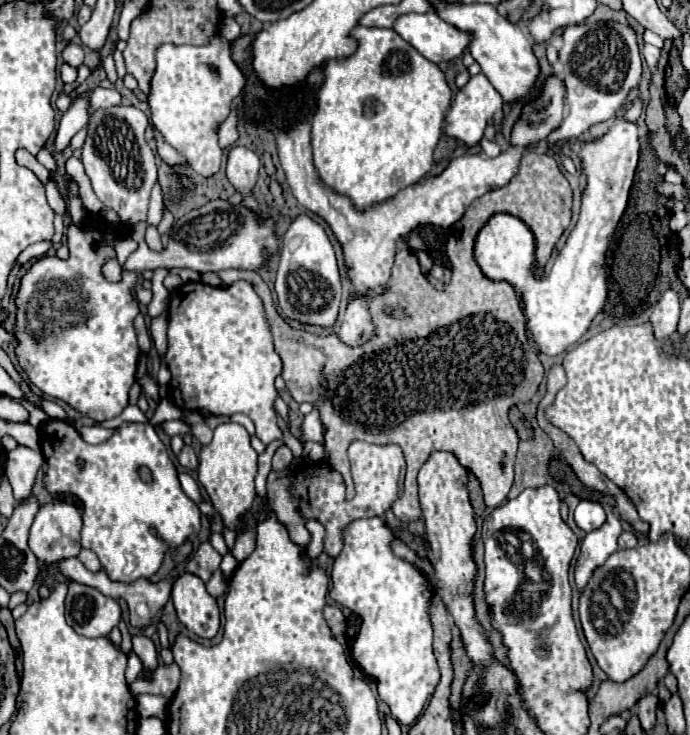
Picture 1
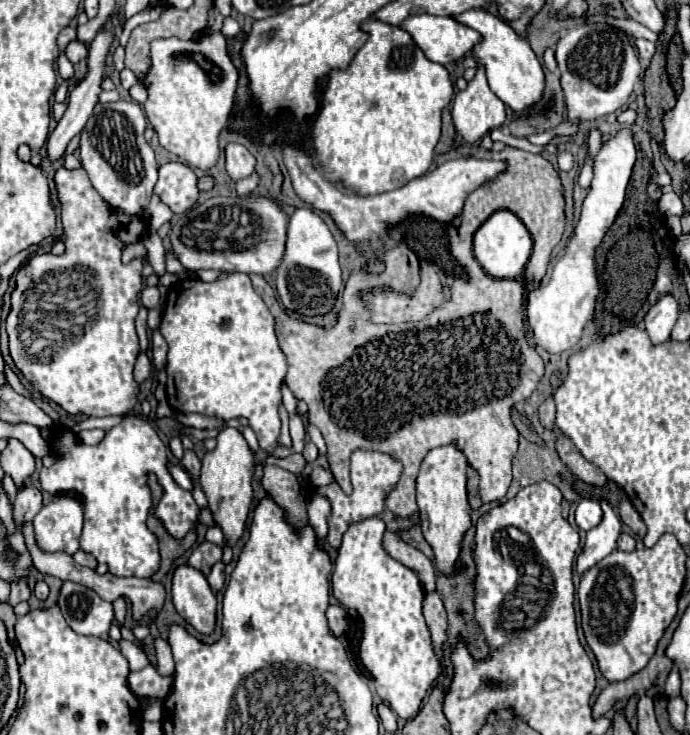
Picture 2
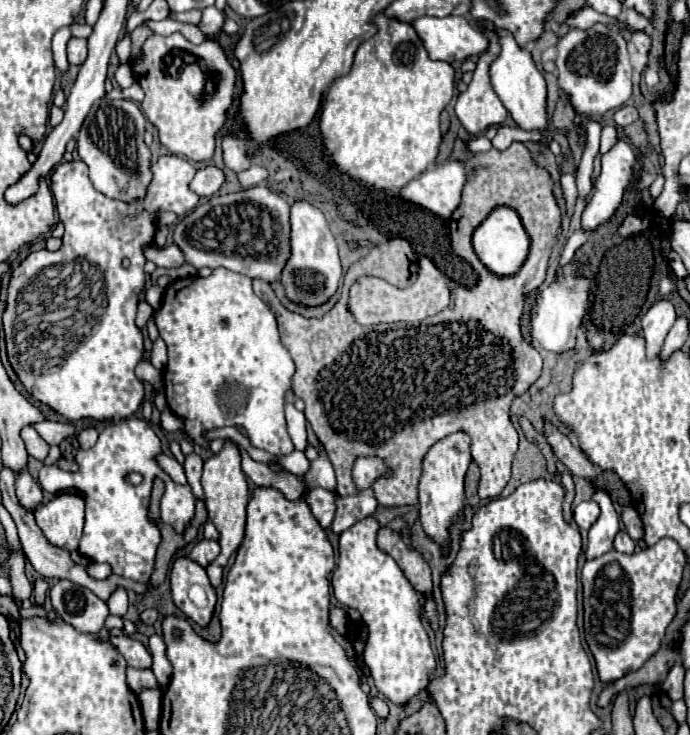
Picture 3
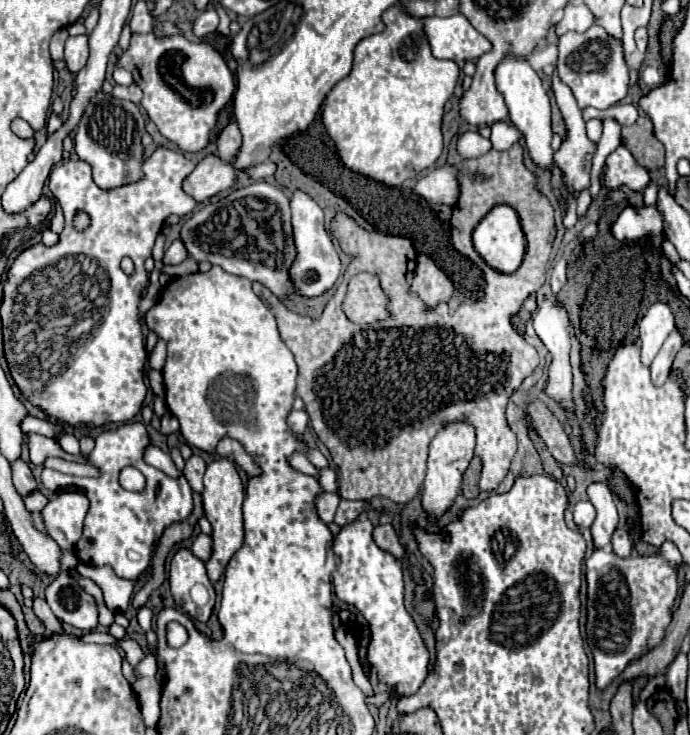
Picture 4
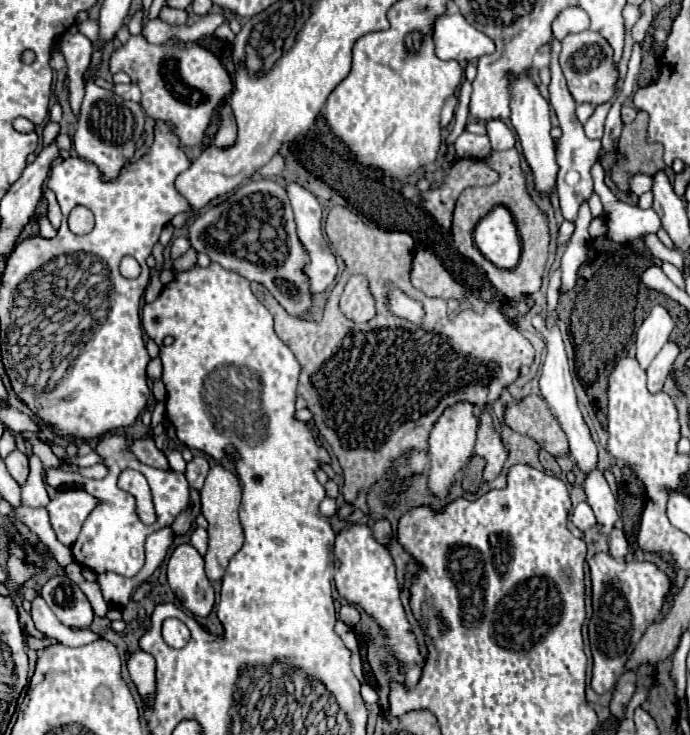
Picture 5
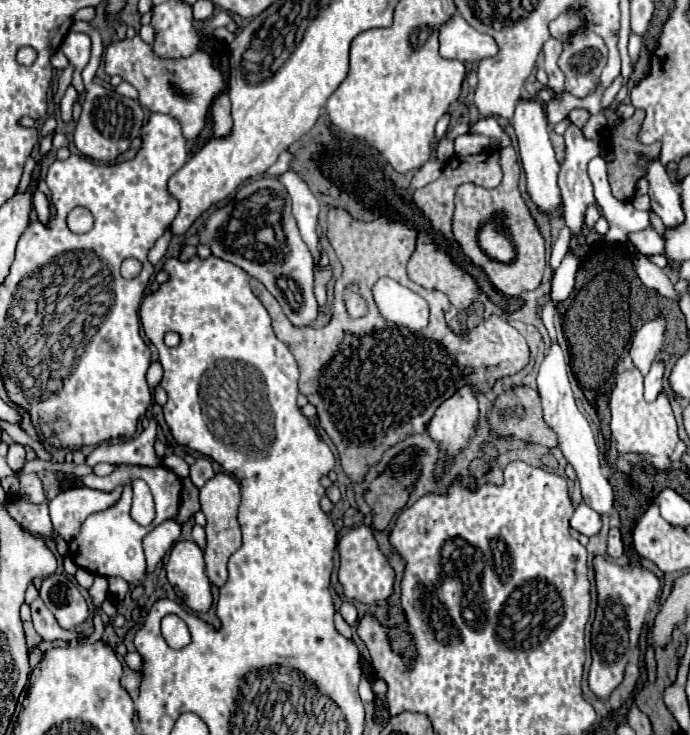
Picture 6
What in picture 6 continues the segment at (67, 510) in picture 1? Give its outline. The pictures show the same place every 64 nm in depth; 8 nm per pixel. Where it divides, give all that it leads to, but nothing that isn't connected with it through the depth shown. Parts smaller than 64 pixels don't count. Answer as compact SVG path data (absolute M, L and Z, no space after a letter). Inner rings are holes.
M76 486L62 490L54 500L50 500L50 518L56 534L60 534L66 542L70 542L80 524L94 512L108 510L116 500L120 500L120 488L112 492L100 492L88 486Z

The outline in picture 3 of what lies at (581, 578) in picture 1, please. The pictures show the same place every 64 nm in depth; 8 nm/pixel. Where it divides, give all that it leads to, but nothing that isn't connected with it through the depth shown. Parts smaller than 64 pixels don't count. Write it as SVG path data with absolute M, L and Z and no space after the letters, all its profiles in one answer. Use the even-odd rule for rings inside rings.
M596 490L592 500L600 506L600 516L596 524L592 524L588 532L588 548L586 548L586 558L596 558L612 548L612 540L616 532L620 530L620 518L612 506L612 500L606 490Z

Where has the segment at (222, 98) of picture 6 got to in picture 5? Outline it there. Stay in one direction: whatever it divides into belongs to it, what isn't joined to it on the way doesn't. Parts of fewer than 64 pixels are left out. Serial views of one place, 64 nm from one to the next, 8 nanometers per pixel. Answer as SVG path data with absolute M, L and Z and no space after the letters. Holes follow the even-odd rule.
M224 102L220 106L220 128L216 132L214 144L220 146L220 148L224 148L224 146L230 146L234 140L236 140L236 122L234 122L230 104Z

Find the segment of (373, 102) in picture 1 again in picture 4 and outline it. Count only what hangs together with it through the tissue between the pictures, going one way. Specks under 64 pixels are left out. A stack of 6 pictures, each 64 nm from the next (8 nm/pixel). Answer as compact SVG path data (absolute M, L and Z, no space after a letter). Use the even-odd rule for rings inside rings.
M394 4L382 14L382 20L386 30L360 40L354 50L352 72L326 96L322 106L322 122L338 148L340 160L350 170L366 174L388 186L400 186L424 168L434 166L442 154L440 124L444 104L458 84L460 68L454 60L438 60L432 56L428 38L424 36L424 18L416 18L400 4Z

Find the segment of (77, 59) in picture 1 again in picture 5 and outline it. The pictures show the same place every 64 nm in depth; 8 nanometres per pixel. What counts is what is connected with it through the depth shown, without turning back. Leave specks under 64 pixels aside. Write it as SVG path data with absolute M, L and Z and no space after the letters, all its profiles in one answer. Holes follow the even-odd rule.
M66 32L62 36L60 42L60 50L68 62L68 78L70 78L70 106L74 110L74 114L78 116L80 112L80 102L84 98L84 72L90 64L90 56L92 56L92 42L76 32Z

